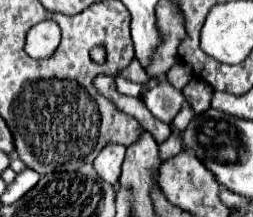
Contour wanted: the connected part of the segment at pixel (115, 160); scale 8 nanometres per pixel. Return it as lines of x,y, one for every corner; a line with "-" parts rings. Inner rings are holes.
108,144
94,160
94,168
104,178
104,182
116,184
116,176
121,175
122,163
125,158
126,148
120,144

